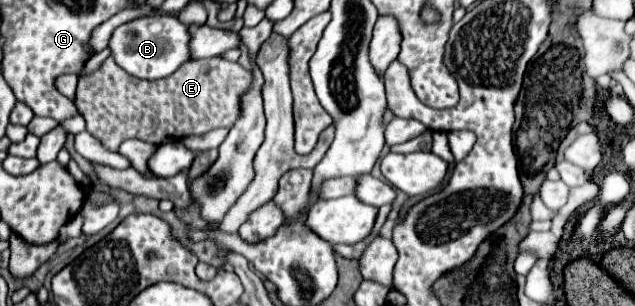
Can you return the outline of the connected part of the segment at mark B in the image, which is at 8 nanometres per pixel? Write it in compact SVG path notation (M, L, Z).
M142 16L132 22L126 22L118 26L110 38L110 50L118 66L122 66L132 76L144 78L144 80L160 80L164 76L170 76L190 58L188 50L188 26L182 24L174 16Z

